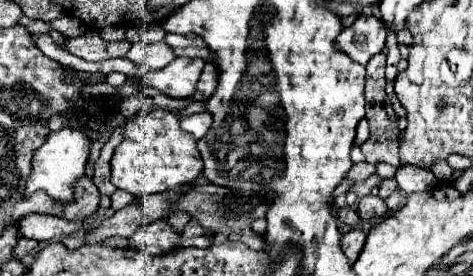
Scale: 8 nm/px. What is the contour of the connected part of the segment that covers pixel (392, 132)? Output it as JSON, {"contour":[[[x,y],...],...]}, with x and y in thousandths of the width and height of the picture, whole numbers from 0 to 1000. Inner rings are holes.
{"contour":[[[797,192],[776,228],[776,308],[772,308],[772,359],[776,359],[776,431],[784,460],[780,504],[763,525],[763,547],[772,562],[772,583],[780,591],[827,591],[844,598],[844,533],[848,533],[848,475],[839,467],[839,417],[822,373],[822,351],[814,337],[814,192]]]}

